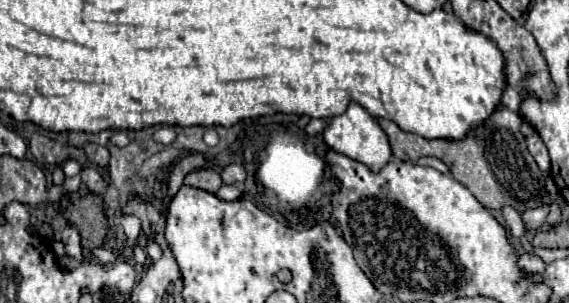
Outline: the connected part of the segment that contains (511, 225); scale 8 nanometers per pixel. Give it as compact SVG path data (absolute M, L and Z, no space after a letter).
M504 207L502 215L504 215L504 219L506 219L506 225L508 225L508 231L510 231L512 237L514 237L514 235L524 235L524 225L522 225L520 213L518 213L516 209Z

